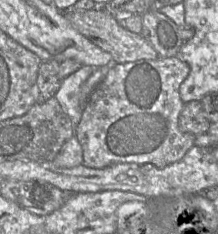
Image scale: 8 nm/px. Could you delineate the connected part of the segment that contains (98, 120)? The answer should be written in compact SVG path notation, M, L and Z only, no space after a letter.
M177 56L112 65L88 98L75 129L83 150L82 164L90 168L105 168L117 163L151 163L163 168L180 161L196 139L194 134L179 129L179 116L185 104L180 98L179 88L189 73L189 65Z

